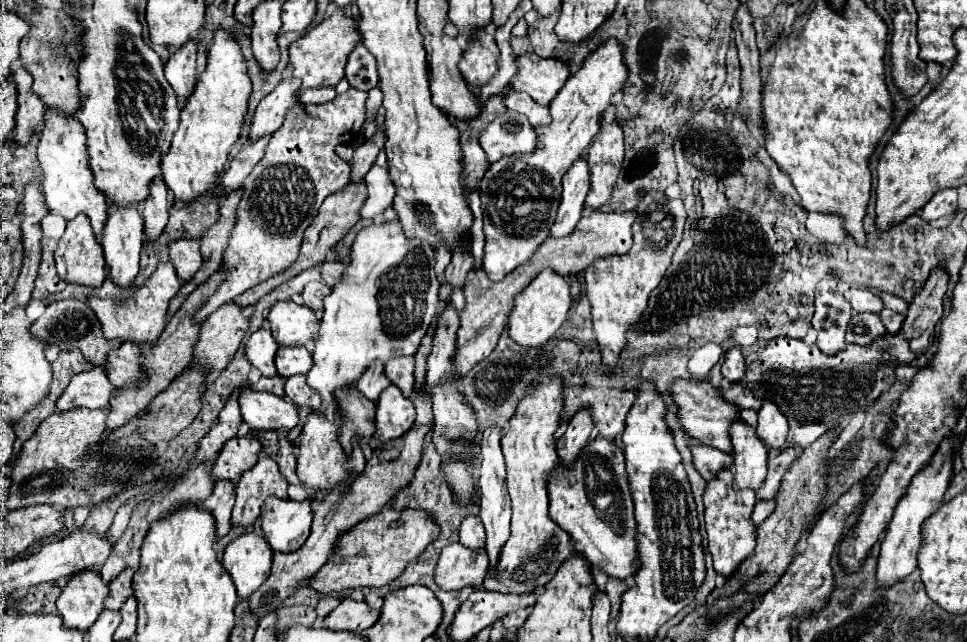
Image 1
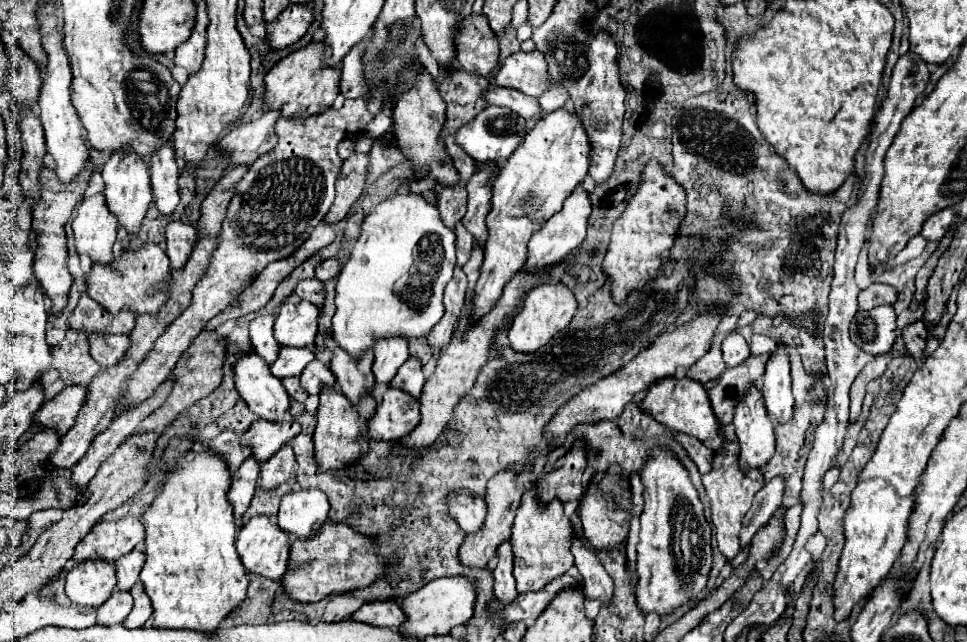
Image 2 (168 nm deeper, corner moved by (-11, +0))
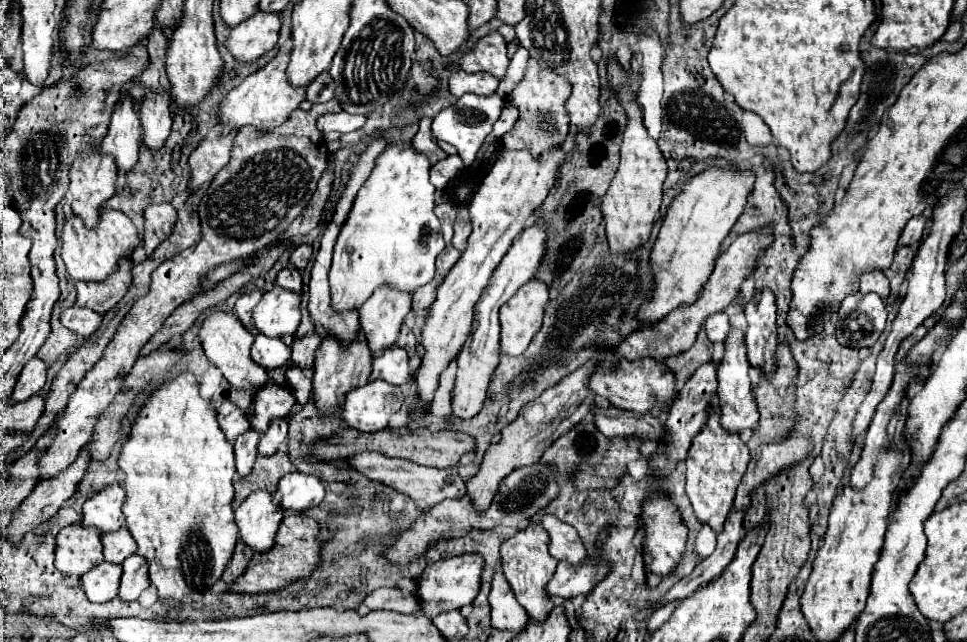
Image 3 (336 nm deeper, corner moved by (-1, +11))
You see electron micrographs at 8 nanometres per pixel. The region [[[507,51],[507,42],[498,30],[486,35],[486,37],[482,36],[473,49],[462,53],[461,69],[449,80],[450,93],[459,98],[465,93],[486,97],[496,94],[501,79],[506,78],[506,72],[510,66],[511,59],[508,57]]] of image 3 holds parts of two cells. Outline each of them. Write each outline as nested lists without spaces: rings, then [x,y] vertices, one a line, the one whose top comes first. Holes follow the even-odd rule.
[[[496,30],[482,36],[473,49],[462,53],[460,67],[465,73],[486,72],[499,80],[504,79],[511,62],[507,51],[506,40]]]
[[[461,68],[450,77],[449,91],[452,95],[459,98],[465,93],[488,97],[496,94],[500,82],[501,80],[491,76],[490,73],[465,73]]]

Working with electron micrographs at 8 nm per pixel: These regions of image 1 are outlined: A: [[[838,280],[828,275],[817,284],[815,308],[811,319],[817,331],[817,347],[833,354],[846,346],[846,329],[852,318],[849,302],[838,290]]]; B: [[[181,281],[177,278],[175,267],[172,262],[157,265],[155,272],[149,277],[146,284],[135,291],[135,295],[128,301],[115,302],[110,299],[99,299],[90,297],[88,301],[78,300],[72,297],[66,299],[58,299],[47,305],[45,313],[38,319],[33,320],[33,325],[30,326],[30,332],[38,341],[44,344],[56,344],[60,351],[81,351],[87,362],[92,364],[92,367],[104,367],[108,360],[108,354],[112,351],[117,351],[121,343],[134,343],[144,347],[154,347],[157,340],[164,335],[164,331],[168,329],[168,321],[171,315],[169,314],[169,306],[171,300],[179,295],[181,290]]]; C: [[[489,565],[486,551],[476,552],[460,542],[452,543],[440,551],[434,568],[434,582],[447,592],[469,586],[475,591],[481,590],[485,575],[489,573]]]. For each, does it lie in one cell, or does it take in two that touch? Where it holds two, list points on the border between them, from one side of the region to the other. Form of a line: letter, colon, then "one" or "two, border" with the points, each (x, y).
A: one
B: two, border (88, 301), (88, 306), (100, 323), (103, 336), (106, 339), (120, 343)
C: one

